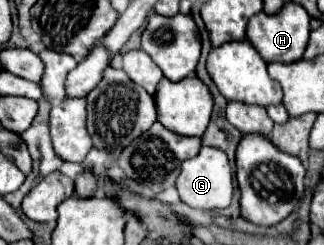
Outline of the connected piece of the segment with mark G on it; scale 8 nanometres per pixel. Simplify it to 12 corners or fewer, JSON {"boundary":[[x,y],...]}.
{"boundary":[[202,147],[182,163],[180,199],[194,209],[232,201],[224,151]]}

